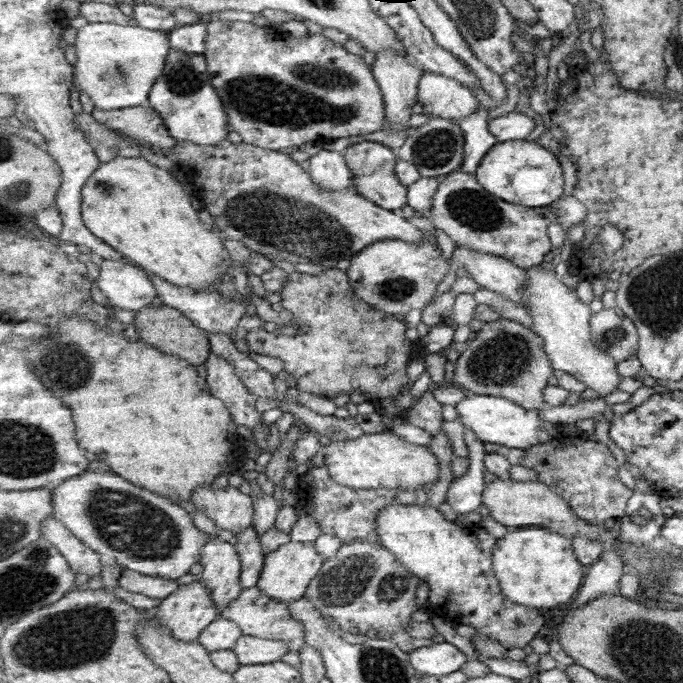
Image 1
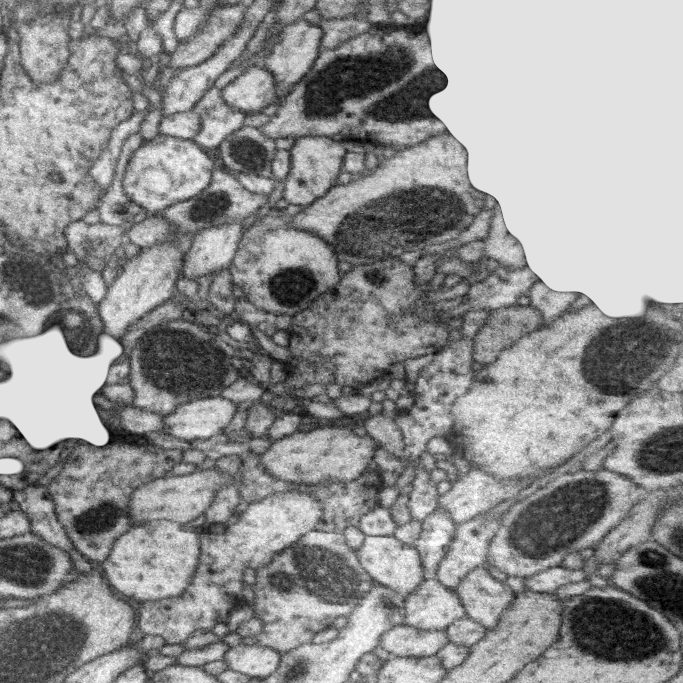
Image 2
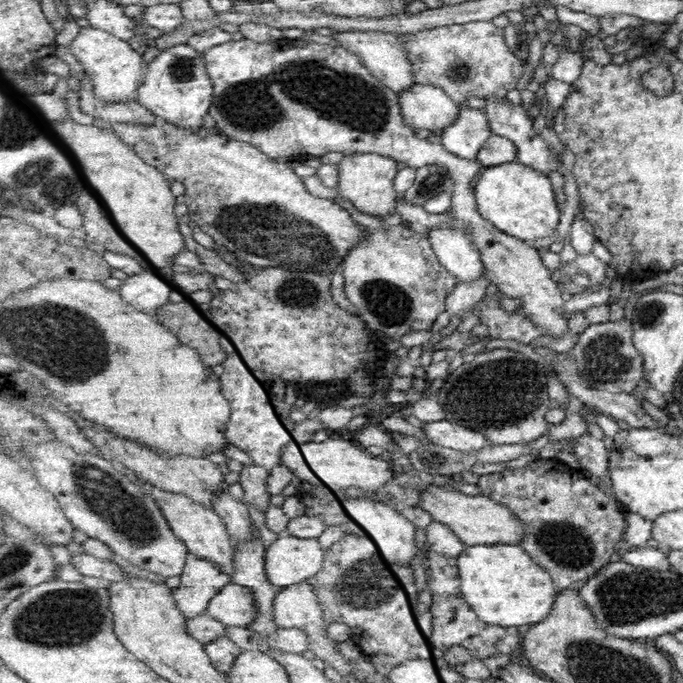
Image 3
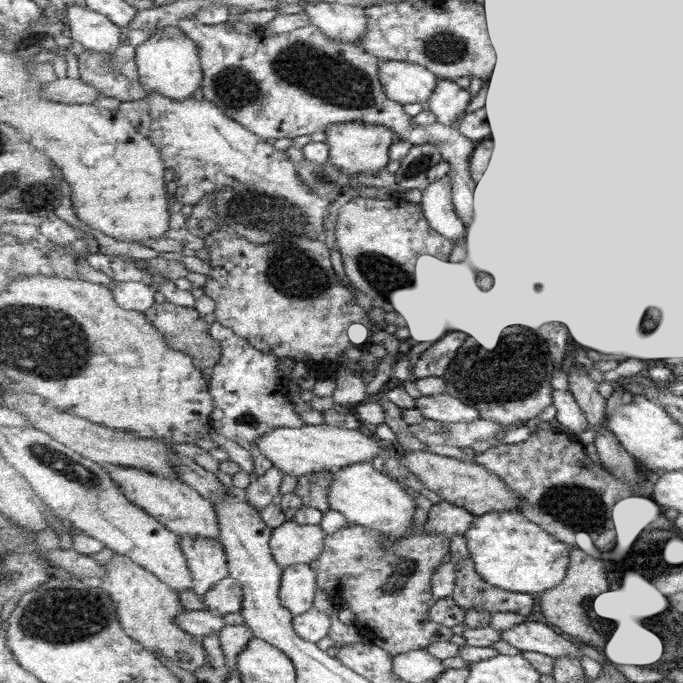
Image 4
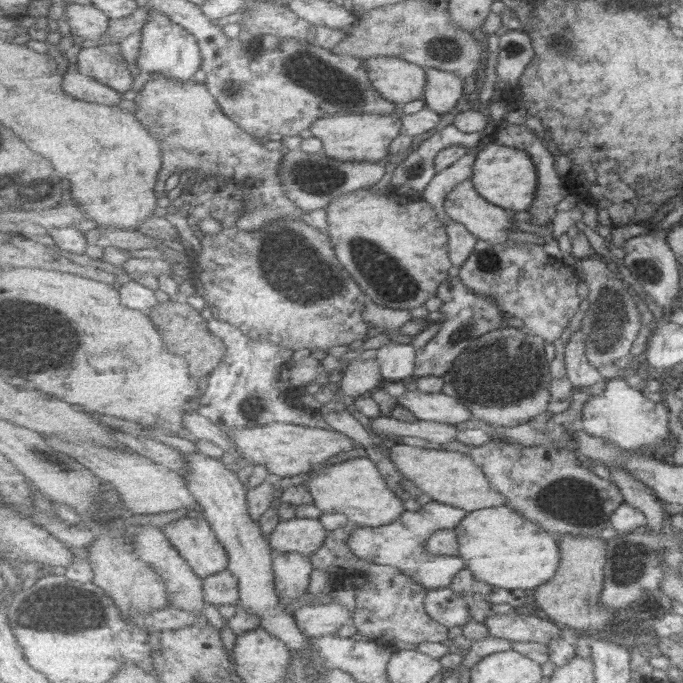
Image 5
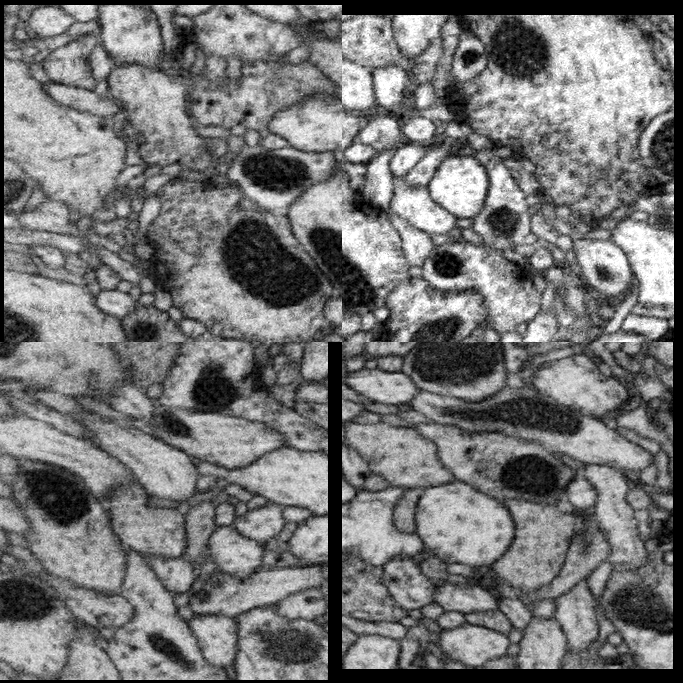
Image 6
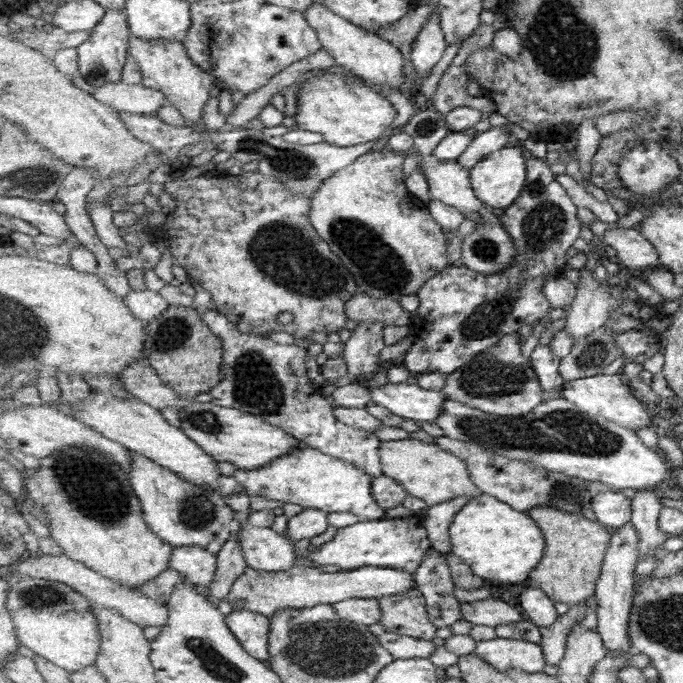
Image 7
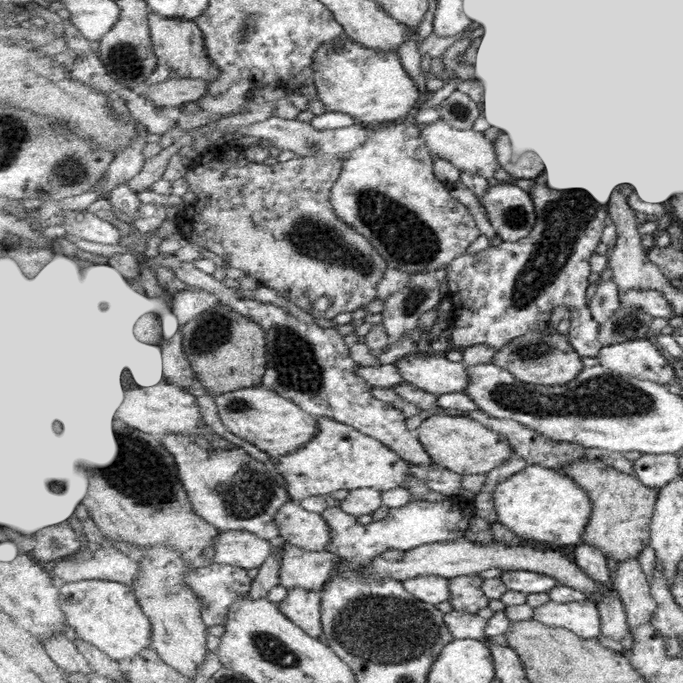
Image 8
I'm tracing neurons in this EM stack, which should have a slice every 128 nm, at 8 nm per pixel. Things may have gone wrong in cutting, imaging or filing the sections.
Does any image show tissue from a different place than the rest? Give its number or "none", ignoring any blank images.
none

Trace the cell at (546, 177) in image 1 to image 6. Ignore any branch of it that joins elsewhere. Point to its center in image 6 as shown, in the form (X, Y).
(462, 185)

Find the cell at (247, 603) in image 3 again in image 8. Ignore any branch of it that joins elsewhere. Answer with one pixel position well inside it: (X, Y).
(241, 549)

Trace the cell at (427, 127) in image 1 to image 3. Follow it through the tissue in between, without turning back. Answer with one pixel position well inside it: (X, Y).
(431, 180)

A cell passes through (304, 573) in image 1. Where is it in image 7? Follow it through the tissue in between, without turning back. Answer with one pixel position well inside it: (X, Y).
(310, 523)

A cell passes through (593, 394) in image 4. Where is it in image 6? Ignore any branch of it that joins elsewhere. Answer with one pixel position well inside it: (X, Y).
(536, 341)

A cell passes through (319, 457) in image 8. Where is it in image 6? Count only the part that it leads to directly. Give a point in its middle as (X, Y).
(291, 479)

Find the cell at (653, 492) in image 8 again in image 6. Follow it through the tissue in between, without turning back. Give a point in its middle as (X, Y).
(544, 537)

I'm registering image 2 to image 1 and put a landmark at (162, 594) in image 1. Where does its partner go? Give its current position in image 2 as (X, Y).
(520, 594)

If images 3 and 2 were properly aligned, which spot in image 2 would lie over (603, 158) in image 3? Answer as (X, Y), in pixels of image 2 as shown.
(89, 128)

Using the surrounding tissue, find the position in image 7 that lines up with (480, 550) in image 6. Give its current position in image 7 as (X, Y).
(517, 571)

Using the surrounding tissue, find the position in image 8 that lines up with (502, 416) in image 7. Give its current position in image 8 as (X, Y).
(547, 389)

